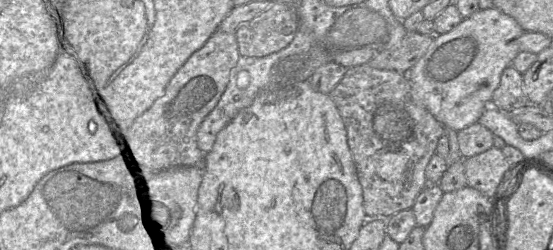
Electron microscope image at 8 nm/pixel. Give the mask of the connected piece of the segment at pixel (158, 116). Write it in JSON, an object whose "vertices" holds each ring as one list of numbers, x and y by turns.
{"vertices":[[217,29,178,69,164,94,133,122,125,152,138,161,159,169,197,167,204,170,207,153,198,148,197,131,220,100,240,56,235,33]]}

